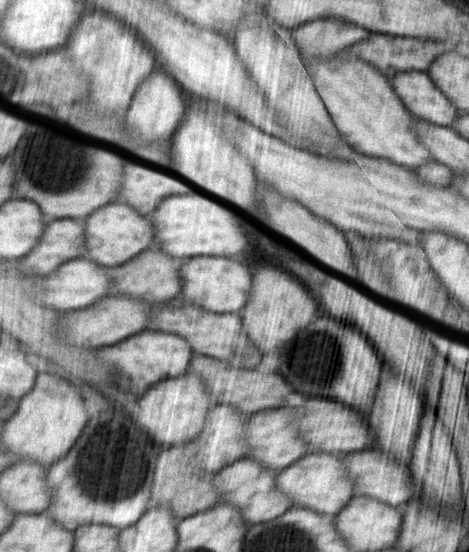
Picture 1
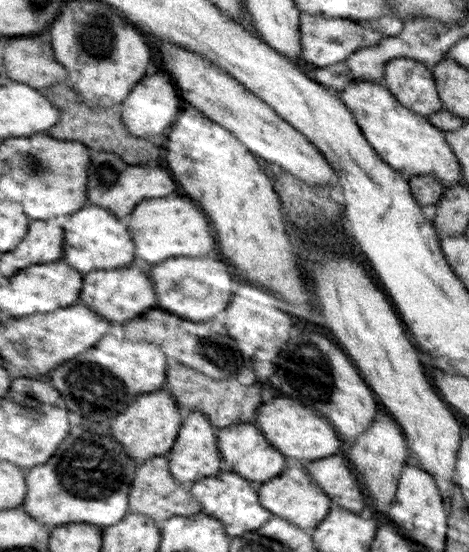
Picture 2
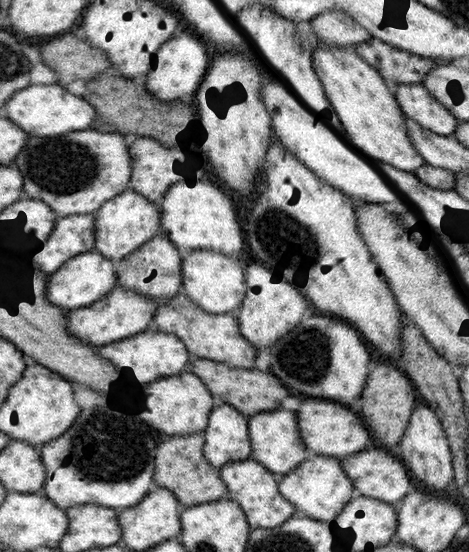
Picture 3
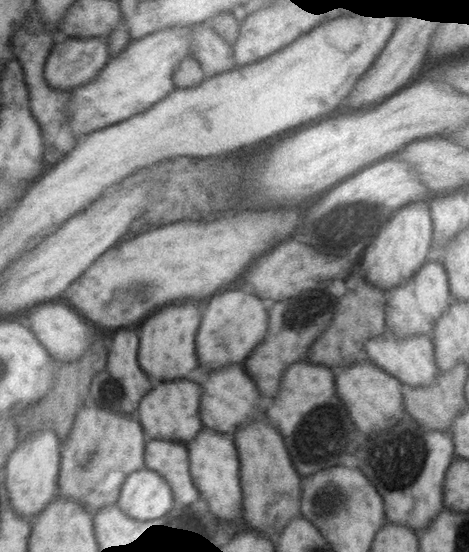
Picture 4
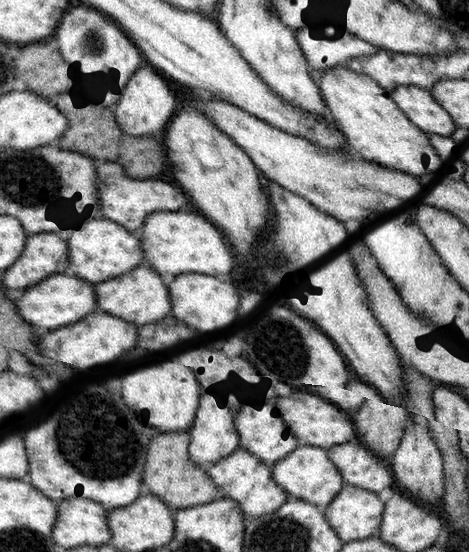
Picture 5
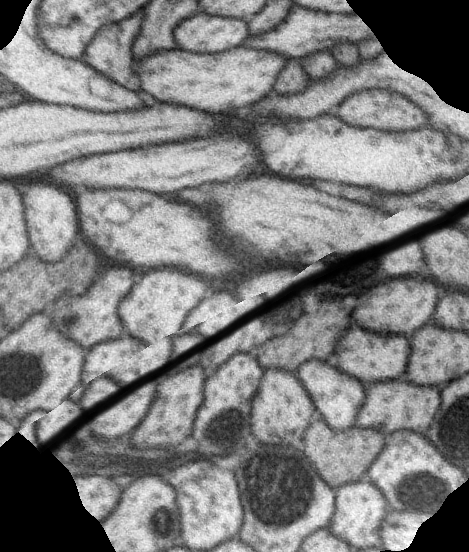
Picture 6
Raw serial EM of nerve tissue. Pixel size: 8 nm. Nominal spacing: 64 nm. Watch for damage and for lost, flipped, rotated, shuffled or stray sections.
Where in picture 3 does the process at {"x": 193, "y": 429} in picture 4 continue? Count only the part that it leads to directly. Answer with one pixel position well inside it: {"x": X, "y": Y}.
{"x": 126, "y": 222}

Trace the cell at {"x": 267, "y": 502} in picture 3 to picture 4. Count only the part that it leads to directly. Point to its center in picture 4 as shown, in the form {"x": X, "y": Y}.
{"x": 467, "y": 328}

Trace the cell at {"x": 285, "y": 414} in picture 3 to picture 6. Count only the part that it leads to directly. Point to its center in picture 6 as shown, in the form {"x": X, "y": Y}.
{"x": 369, "y": 355}

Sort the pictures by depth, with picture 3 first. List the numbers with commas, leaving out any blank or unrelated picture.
3, 1, 5, 6, 2, 4

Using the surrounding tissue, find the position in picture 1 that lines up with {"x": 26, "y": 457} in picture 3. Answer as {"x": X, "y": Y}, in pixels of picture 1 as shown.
{"x": 36, "y": 473}

